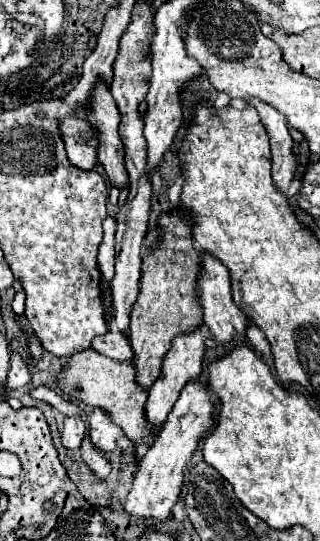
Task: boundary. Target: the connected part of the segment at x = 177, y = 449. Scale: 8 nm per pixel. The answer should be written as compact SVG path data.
M199 378L189 380L185 384L185 388L181 390L181 396L175 402L173 410L169 412L167 422L163 424L153 446L139 460L139 470L133 480L133 488L127 496L127 502L123 504L123 510L133 514L135 518L155 518L159 522L165 520L167 516L171 516L171 510L173 510L175 502L179 500L179 494L183 488L185 468L187 468L193 452L197 450L199 440L215 424L213 410L215 410L215 404L211 400L209 390L203 386L203 382Z

